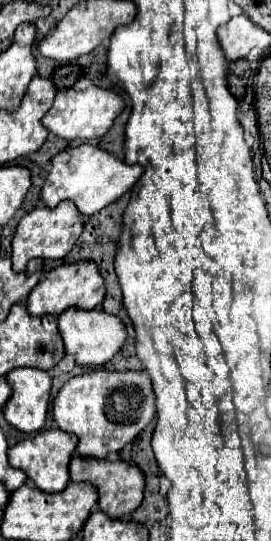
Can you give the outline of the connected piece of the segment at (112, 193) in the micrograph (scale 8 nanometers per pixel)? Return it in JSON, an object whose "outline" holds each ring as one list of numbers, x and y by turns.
{"outline":[[82,144,76,148,68,148,60,152,58,156,54,156,52,168,46,176,40,196,48,208,56,208,60,202,72,200,84,216,92,216,100,212,104,206,116,202,124,192,128,192,138,182,140,176,142,176,140,164,130,166,102,148]]}

